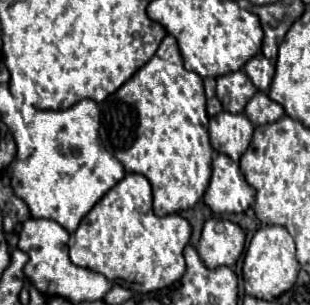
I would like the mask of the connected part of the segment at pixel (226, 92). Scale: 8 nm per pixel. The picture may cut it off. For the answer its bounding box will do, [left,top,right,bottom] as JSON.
[217,70,257,114]

